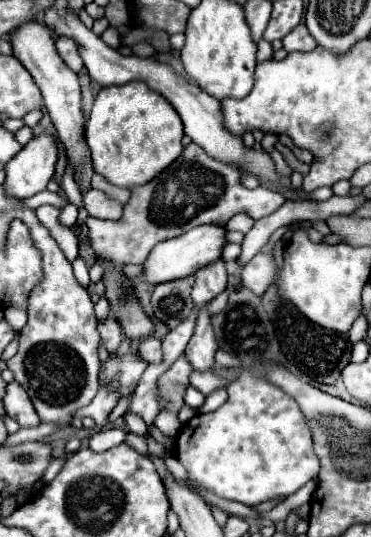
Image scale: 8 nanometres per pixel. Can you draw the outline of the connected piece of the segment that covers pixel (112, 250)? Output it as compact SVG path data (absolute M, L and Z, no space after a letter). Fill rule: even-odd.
M189 144L183 154L153 178L145 186L131 188L131 200L125 204L125 214L121 220L99 220L87 218L91 246L103 260L113 260L117 264L143 264L151 248L163 240L177 238L187 230L201 224L225 224L239 212L249 214L259 220L273 214L285 202L273 190L263 188L263 192L251 192L241 186L241 176L231 164L213 160L197 144ZM161 184L165 188L165 200L161 200Z

